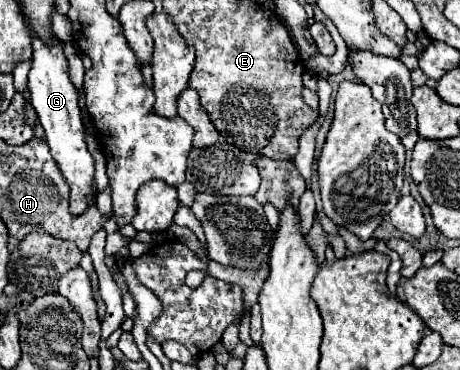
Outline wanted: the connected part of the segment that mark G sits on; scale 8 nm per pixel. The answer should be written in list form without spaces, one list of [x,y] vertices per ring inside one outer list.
[[[32,33],[32,47],[34,55],[28,75],[32,107],[38,113],[40,125],[46,129],[46,143],[50,147],[50,153],[54,155],[54,161],[58,163],[58,169],[70,187],[70,215],[78,217],[82,215],[82,211],[94,205],[94,157],[90,155],[84,141],[84,123],[78,107],[78,91],[68,77],[68,61],[64,57],[62,41],[46,45]]]

